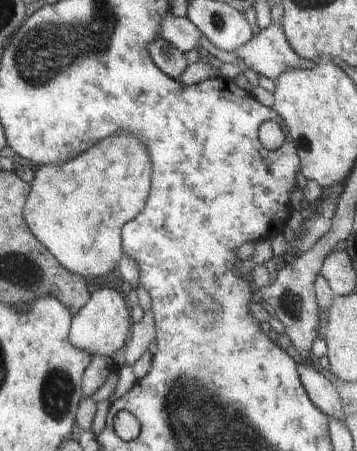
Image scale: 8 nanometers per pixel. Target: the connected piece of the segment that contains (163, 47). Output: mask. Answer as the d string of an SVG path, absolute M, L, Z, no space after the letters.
M161 38L150 42L147 45L147 50L153 64L165 76L177 81L187 66L183 53L177 50L172 44L169 44L165 39Z

